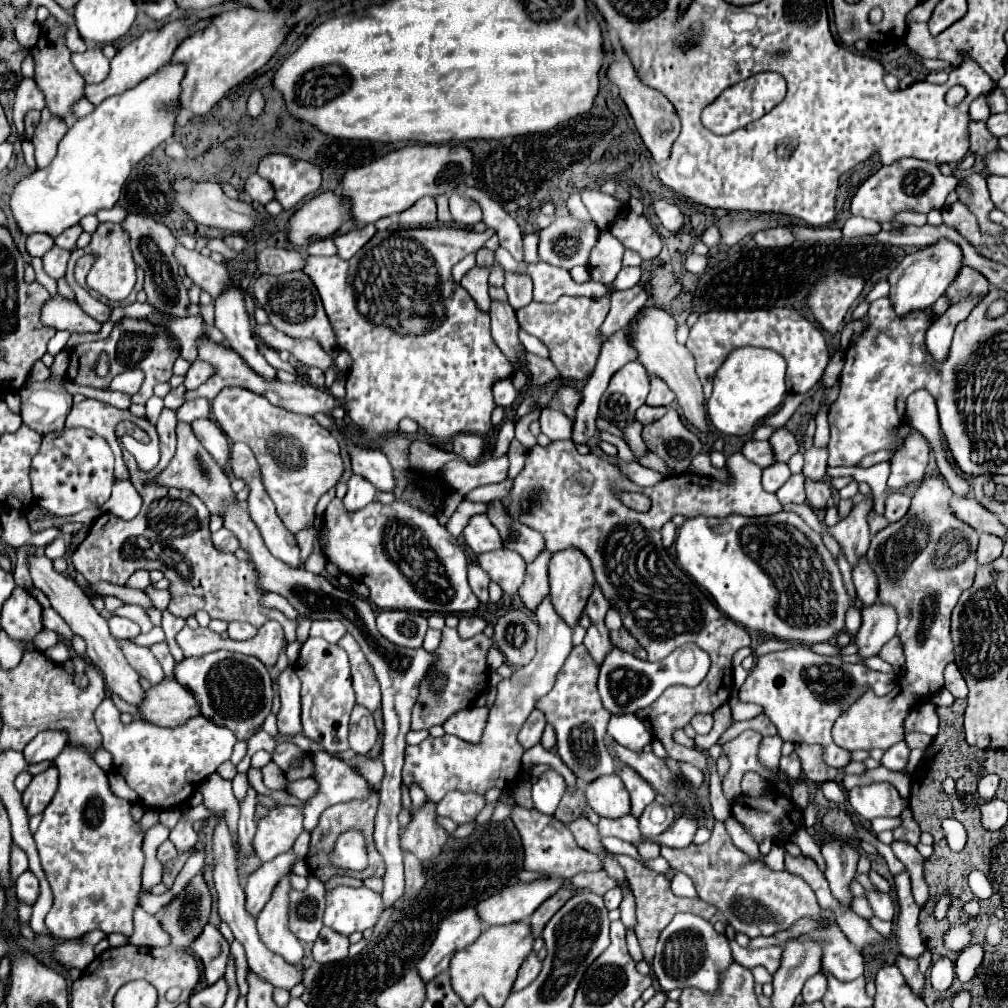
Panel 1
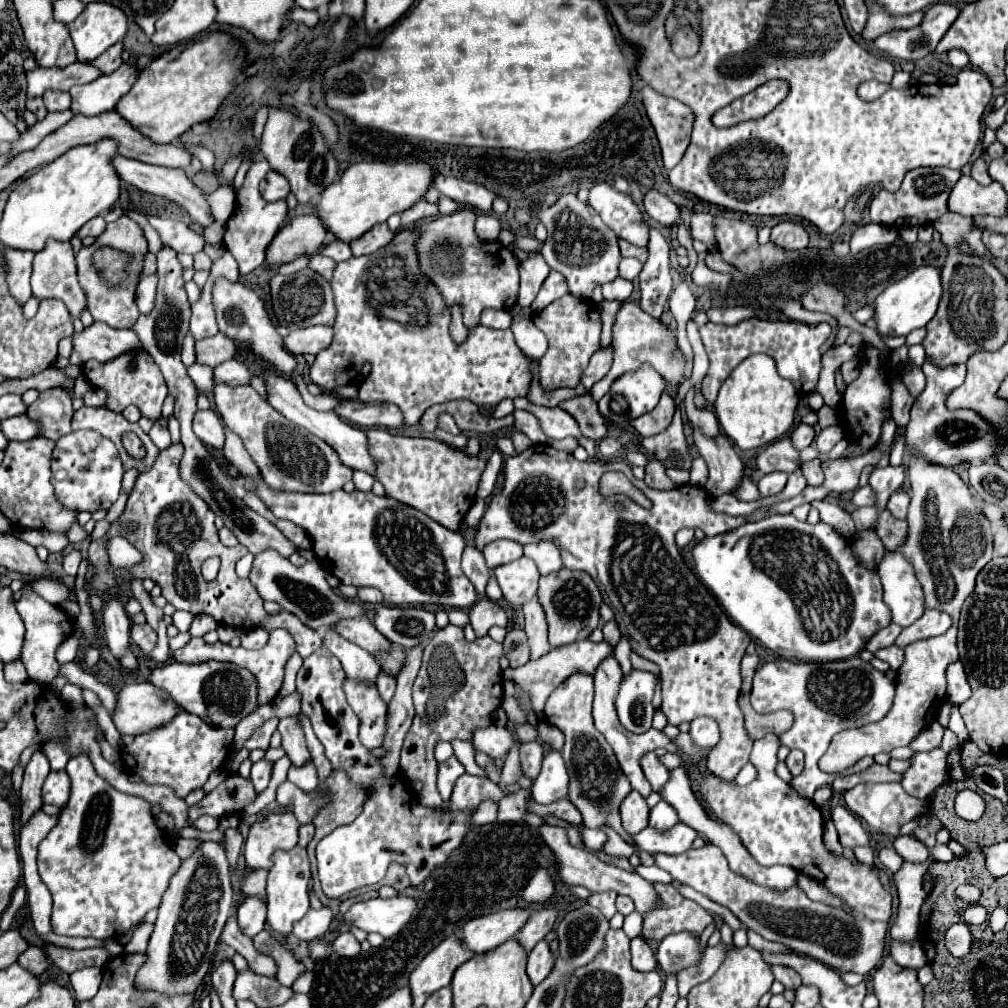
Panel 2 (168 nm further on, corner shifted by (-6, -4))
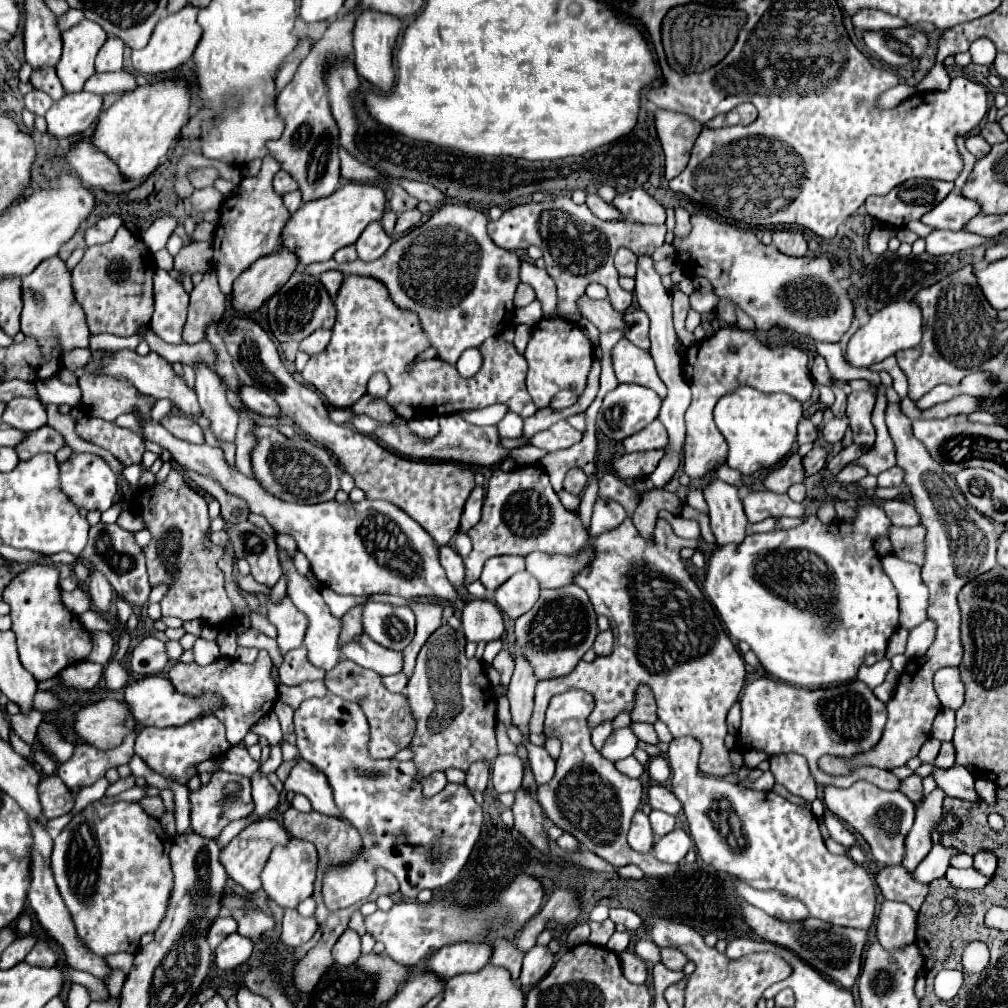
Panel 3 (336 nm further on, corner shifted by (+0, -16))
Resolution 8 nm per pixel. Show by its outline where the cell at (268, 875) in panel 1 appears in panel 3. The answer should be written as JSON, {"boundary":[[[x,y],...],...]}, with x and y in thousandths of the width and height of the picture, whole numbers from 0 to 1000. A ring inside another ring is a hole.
{"boundary":[[[227,927],[217,940],[211,942],[211,954],[217,962],[231,962],[237,956],[241,956],[251,944],[251,937],[247,931],[239,929],[239,927]]]}

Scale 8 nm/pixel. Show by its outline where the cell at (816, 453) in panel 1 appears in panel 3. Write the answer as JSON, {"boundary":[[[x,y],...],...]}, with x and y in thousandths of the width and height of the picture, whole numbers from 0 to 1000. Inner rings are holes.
{"boundary":[[[836,413],[836,415],[826,415],[826,417],[822,417],[822,419],[816,423],[816,435],[818,435],[822,440],[832,438],[832,437],[836,435],[836,431],[838,431],[840,425],[842,425],[840,413]]]}

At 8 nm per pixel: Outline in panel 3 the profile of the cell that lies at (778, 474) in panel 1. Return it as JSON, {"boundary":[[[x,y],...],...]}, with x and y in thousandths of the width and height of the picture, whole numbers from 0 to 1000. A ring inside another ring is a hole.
{"boundary":[[[741,488],[737,490],[737,504],[743,518],[755,518],[759,514],[775,514],[775,512],[797,512],[797,500],[789,500],[781,490],[769,488]]]}

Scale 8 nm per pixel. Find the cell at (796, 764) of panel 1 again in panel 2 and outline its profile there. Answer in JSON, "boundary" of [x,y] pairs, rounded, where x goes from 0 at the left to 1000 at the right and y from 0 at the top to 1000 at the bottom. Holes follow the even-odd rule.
{"boundary":[[[785,744],[785,748],[781,750],[779,758],[781,758],[781,762],[785,764],[785,768],[791,770],[791,768],[797,764],[797,746],[795,746],[795,744]]]}

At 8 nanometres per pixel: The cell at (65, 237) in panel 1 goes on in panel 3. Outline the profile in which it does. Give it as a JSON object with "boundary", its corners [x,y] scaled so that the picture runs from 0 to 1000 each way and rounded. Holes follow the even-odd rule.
{"boundary":[[[108,214],[108,216],[98,218],[92,226],[86,226],[86,230],[84,230],[86,244],[94,244],[94,242],[108,240],[114,234],[114,230],[116,230],[116,226],[120,222],[122,222],[120,214]]]}

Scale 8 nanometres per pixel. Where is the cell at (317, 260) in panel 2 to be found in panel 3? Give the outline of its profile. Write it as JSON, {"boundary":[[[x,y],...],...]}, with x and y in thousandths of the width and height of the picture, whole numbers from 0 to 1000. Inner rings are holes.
{"boundary":[[[326,268],[326,270],[318,272],[318,280],[320,280],[320,284],[324,286],[324,290],[332,296],[334,290],[336,290],[336,284],[338,284],[338,280],[340,280],[340,270],[336,270],[336,268]]]}

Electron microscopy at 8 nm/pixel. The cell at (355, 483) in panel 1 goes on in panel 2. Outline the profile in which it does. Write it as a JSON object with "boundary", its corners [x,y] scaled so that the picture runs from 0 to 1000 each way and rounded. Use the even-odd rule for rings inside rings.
{"boundary":[[[350,468],[350,478],[352,478],[352,484],[354,484],[354,486],[358,486],[358,488],[368,488],[372,474],[366,472],[364,468]]]}

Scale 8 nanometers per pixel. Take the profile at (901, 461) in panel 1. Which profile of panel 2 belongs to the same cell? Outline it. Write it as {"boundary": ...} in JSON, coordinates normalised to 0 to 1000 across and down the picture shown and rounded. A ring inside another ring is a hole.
{"boundary":[[[918,355],[914,365],[920,373],[920,383],[914,393],[908,395],[908,401],[904,405],[904,419],[900,421],[896,452],[898,468],[902,468],[902,454],[906,452],[904,446],[910,446],[916,456],[922,456],[924,460],[936,464],[945,464],[953,458],[985,454],[985,448],[989,444],[989,431],[985,429],[985,425],[981,425],[981,421],[967,409],[941,409],[938,405],[938,393],[941,391],[941,387],[953,383],[957,377],[957,361],[934,365],[926,357]]]}

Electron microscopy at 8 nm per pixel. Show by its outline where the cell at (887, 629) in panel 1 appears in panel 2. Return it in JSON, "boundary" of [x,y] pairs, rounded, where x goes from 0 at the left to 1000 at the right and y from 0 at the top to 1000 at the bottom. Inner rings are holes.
{"boundary":[[[878,548],[878,554],[874,558],[874,563],[870,563],[870,567],[874,571],[874,579],[878,585],[876,595],[884,605],[884,617],[892,619],[892,621],[906,619],[916,609],[916,585],[914,585],[914,579],[910,577],[910,573],[906,571],[904,560],[898,558],[898,554],[894,554],[894,550]]]}

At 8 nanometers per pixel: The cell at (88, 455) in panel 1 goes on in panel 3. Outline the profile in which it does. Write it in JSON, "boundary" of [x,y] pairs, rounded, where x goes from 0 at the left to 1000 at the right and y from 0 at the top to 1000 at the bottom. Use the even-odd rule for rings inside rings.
{"boundary":[[[72,448],[59,466],[63,486],[78,504],[104,508],[116,496],[116,474],[102,454]]]}

